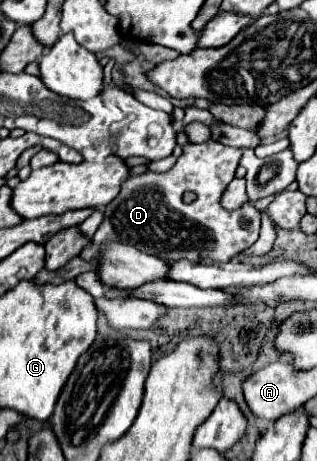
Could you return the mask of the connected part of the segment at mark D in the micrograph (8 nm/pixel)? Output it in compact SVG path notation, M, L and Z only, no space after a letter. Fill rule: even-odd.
M207 140L203 144L185 144L183 146L183 154L177 158L177 162L167 170L167 172L143 172L139 176L129 176L123 186L121 192L103 208L103 222L97 228L93 242L101 244L105 240L115 240L121 244L129 244L145 254L157 256L165 262L173 262L173 260L181 260L187 258L191 262L199 262L199 260L215 260L215 262L229 262L231 258L235 258L237 254L241 254L243 250L247 250L253 242L257 242L259 238L259 226L261 226L261 214L259 210L255 210L253 204L243 204L237 212L225 212L219 204L221 192L225 190L225 184L229 184L229 180L235 178L235 170L239 166L241 160L241 150L239 148L231 148L213 140ZM183 192L195 192L197 198L193 204L185 204L181 200Z

